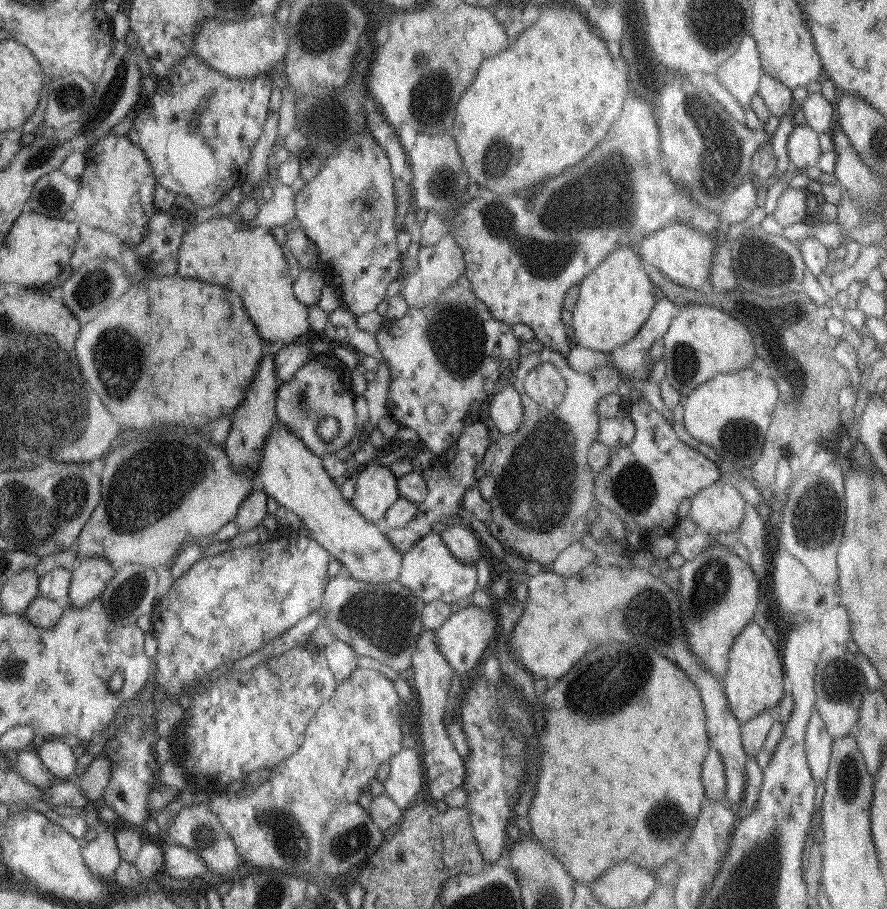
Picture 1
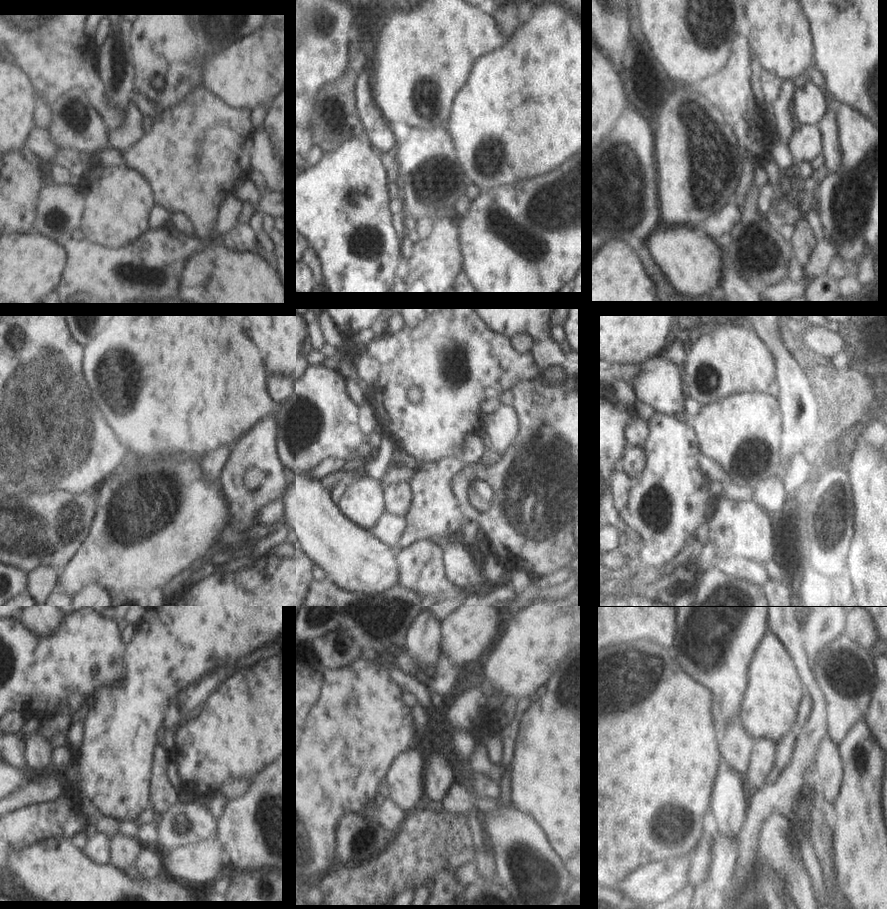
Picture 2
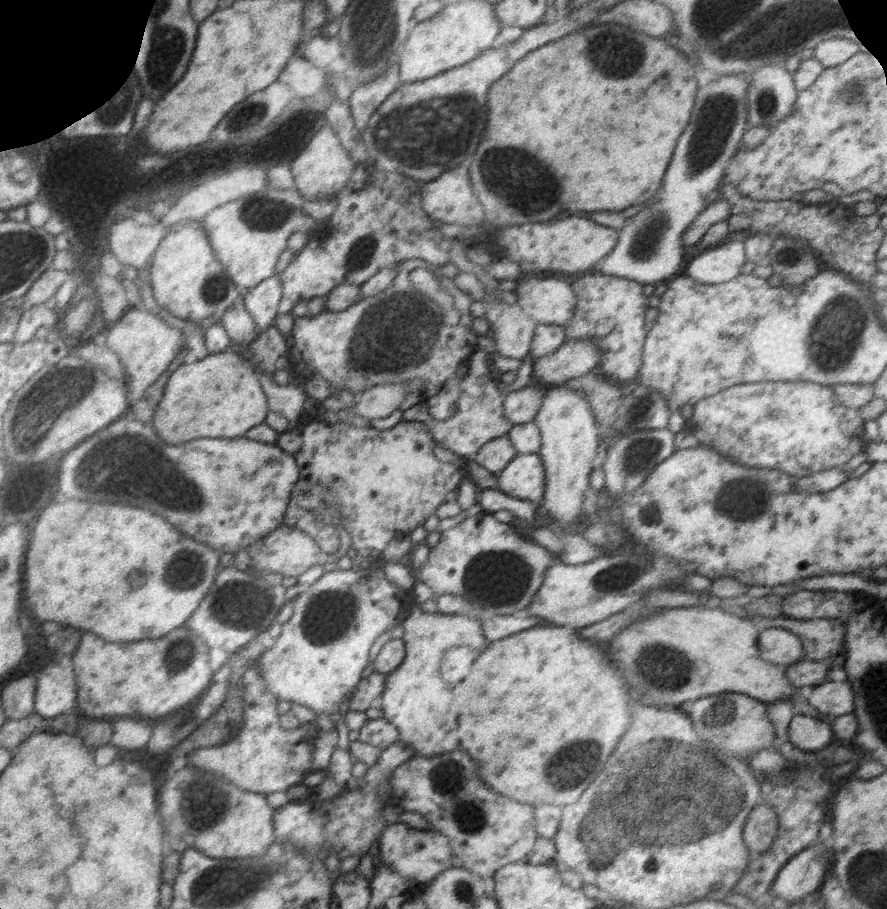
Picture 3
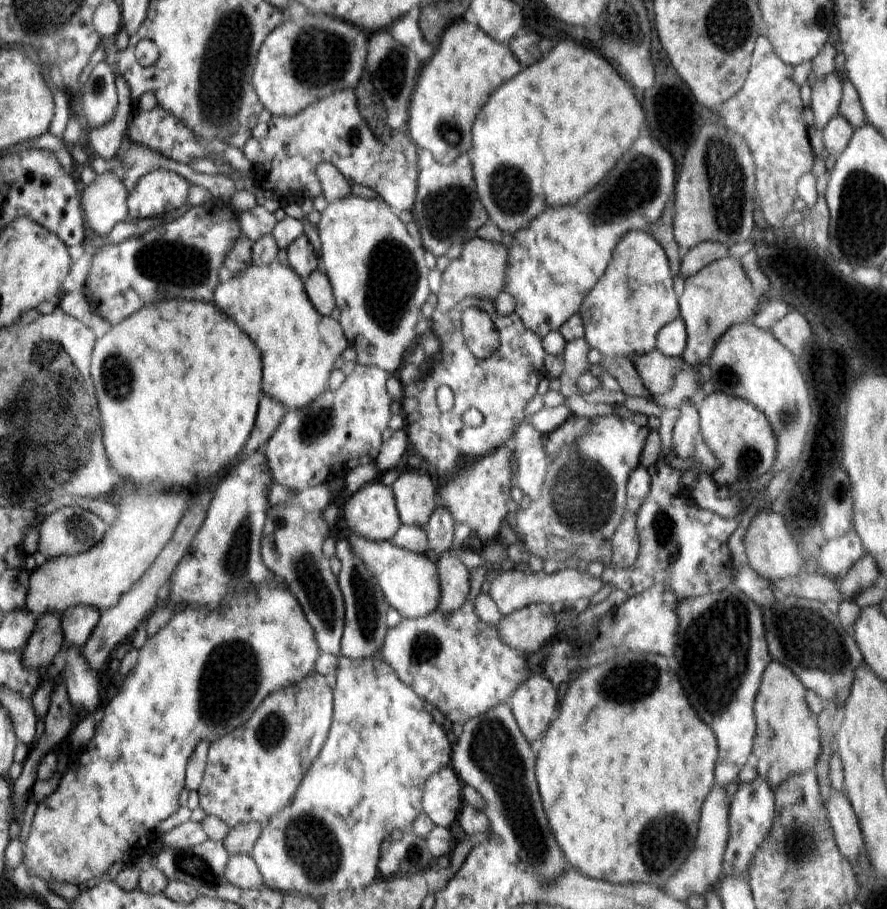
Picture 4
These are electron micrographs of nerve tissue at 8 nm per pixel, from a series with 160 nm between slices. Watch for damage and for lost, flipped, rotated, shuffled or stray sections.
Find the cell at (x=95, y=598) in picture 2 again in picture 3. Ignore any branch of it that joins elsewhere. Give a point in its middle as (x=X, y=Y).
(x=783, y=646)

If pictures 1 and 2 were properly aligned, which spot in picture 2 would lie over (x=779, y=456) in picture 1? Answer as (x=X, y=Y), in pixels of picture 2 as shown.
(x=788, y=468)

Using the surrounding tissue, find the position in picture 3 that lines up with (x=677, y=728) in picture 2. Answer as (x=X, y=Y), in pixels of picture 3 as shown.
(x=526, y=109)

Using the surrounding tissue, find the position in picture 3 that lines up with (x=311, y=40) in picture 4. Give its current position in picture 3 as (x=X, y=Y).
(x=192, y=809)

